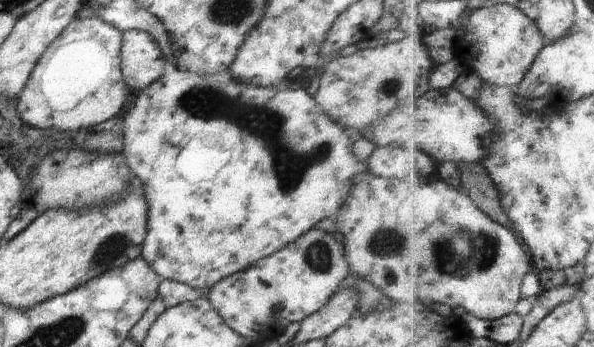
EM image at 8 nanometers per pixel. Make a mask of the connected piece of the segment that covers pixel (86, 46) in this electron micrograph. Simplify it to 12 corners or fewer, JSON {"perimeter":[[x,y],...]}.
{"perimeter":[[74,18],[34,66],[19,118],[46,131],[116,118],[122,34]]}

